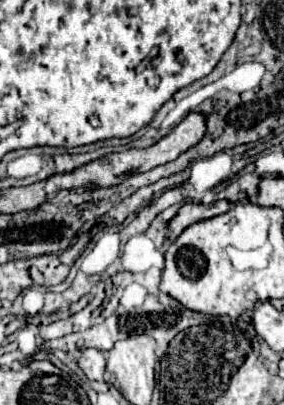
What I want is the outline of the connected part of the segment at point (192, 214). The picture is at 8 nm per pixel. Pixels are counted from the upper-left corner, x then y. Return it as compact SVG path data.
M213 201L209 205L201 205L201 203L185 203L179 213L167 223L167 229L169 229L169 237L167 241L175 241L189 225L197 223L197 221L203 221L203 219L211 219L211 217L217 217L221 213L225 213L227 209L231 207L229 201Z

